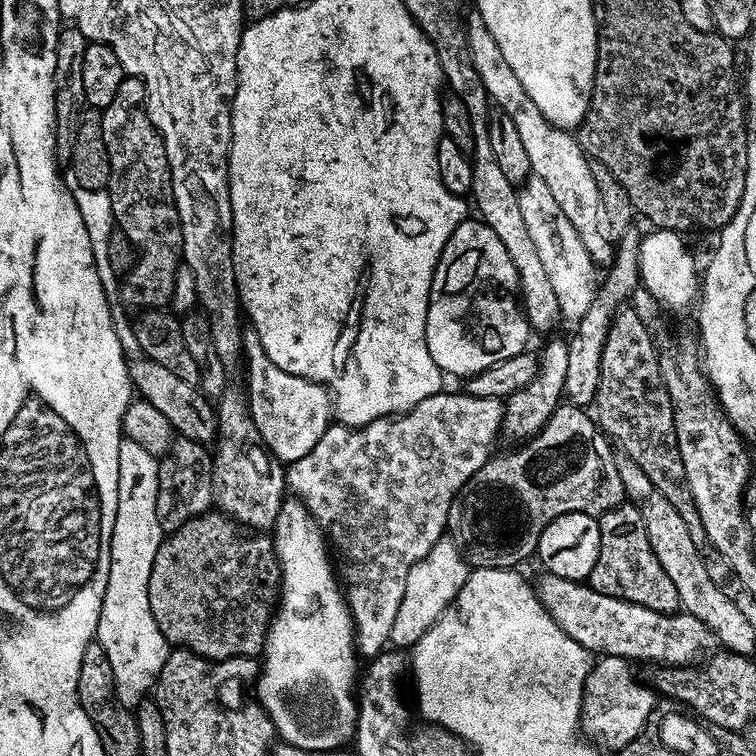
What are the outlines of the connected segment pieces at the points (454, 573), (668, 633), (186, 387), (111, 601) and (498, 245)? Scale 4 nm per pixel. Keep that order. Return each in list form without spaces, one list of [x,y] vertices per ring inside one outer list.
[[[442,538],[430,550],[430,554],[426,554],[426,558],[414,562],[414,566],[410,566],[410,574],[406,574],[402,606],[398,606],[398,615],[395,616],[394,626],[390,630],[391,647],[396,650],[415,648],[420,640],[420,633],[428,629],[429,624],[433,624],[436,617],[441,616],[456,600],[458,590],[462,590],[469,571],[470,564],[462,555],[461,545],[451,538]]]
[[[547,574],[541,575],[540,581],[535,581],[534,587],[536,589],[536,596],[542,602],[544,610],[550,614],[550,618],[554,618],[554,622],[566,633],[570,638],[574,638],[574,642],[578,642],[582,647],[587,648],[589,653],[603,654],[605,656],[621,656],[623,660],[629,662],[637,662],[636,660],[660,660],[656,662],[663,662],[668,666],[688,666],[693,662],[699,661],[704,651],[707,650],[711,644],[714,644],[714,637],[712,631],[704,625],[698,618],[694,618],[689,612],[677,610],[675,612],[655,612],[646,606],[638,606],[634,602],[626,602],[614,598],[610,594],[602,594],[598,590],[594,590],[587,583],[578,580],[567,580],[566,578],[558,578],[557,576],[550,576]]]
[[[147,358],[133,359],[128,365],[128,372],[132,375],[133,389],[169,419],[177,435],[203,444],[213,443],[217,439],[219,425],[216,409],[197,385],[182,382],[178,374],[170,374],[166,366]]]
[[[121,439],[118,446],[118,510],[114,514],[114,530],[110,538],[110,578],[106,582],[102,614],[96,627],[94,640],[106,652],[114,672],[116,694],[124,706],[139,705],[149,695],[150,690],[155,689],[162,666],[166,666],[170,655],[168,639],[164,637],[162,630],[158,630],[158,622],[154,622],[154,614],[150,614],[148,597],[154,554],[158,554],[158,546],[166,535],[158,522],[156,509],[159,469],[160,460],[154,454],[150,454],[150,450],[146,450],[133,440]]]
[[[479,218],[461,222],[442,250],[428,295],[426,346],[430,346],[430,358],[434,358],[441,373],[467,378],[500,360],[514,358],[514,354],[529,347],[528,317],[524,314],[519,292],[520,276],[514,270],[514,262],[510,262],[510,254],[506,254],[506,246],[502,246],[502,238]]]

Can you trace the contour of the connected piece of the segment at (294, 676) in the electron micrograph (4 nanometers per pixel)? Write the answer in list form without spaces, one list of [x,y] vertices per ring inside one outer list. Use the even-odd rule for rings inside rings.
[[[295,498],[285,499],[280,507],[280,513],[276,518],[275,524],[270,529],[272,546],[276,549],[276,557],[280,560],[280,598],[278,607],[272,617],[272,622],[268,626],[268,636],[264,639],[264,651],[262,653],[262,663],[258,668],[258,679],[255,681],[255,695],[264,707],[264,712],[272,720],[276,727],[276,735],[283,743],[293,744],[309,754],[316,752],[328,752],[331,748],[340,748],[344,743],[351,741],[356,734],[356,718],[358,715],[358,676],[356,680],[356,660],[358,661],[358,649],[356,643],[356,628],[352,624],[352,615],[348,609],[348,601],[344,599],[341,581],[338,579],[337,569],[332,568],[333,557],[330,555],[329,545],[326,537],[320,531],[320,525],[312,516],[312,511],[300,500]]]

